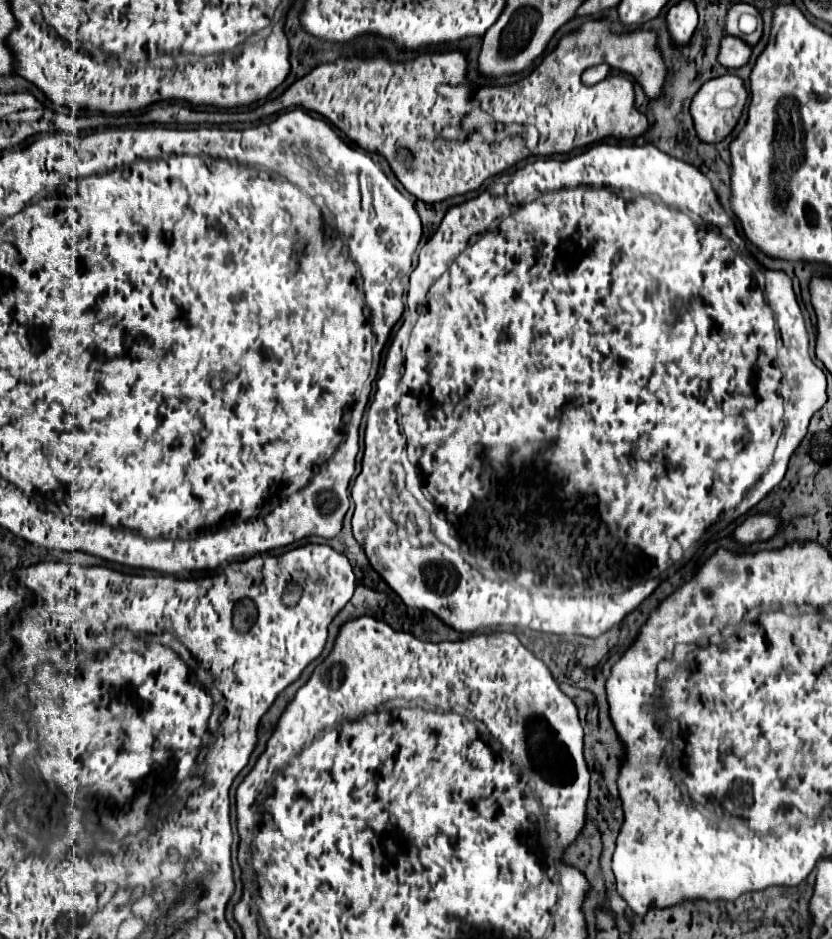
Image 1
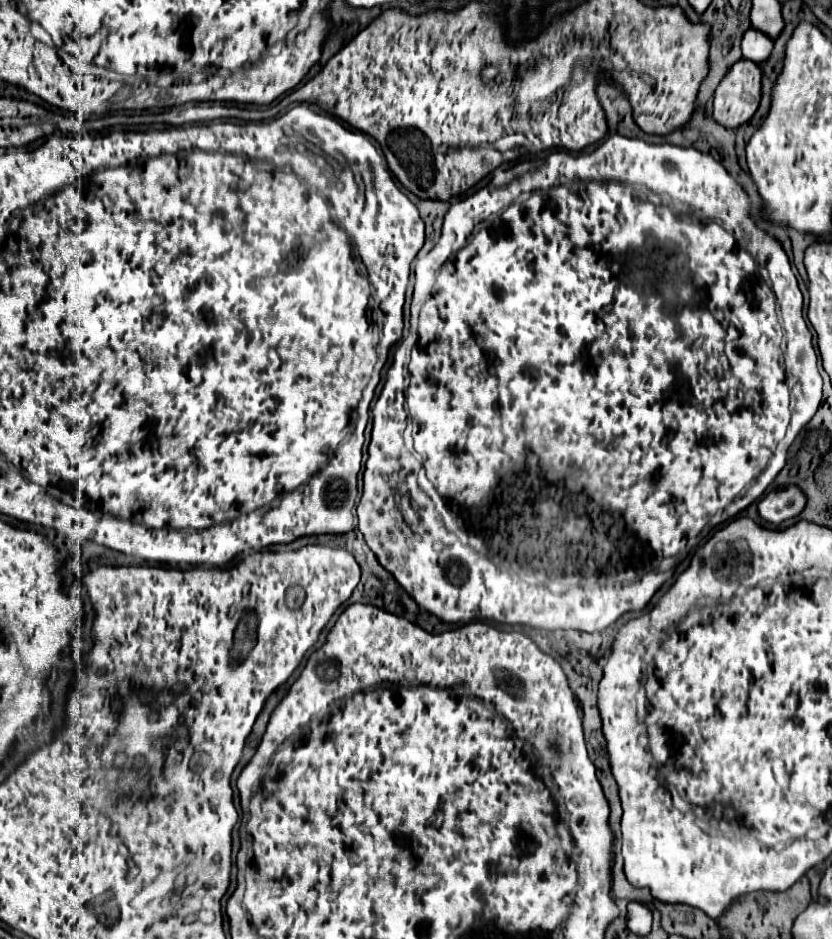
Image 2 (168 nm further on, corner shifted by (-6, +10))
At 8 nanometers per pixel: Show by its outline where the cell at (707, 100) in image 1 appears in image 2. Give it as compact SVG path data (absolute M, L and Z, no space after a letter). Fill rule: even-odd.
M738 60L726 72L726 76L722 78L722 82L718 84L718 88L714 92L714 106L712 106L712 116L720 126L734 130L752 118L752 114L756 112L756 108L760 104L760 78L762 78L762 72L760 72L758 64L754 64L752 60ZM744 94L748 94L752 100L746 102L742 98Z

